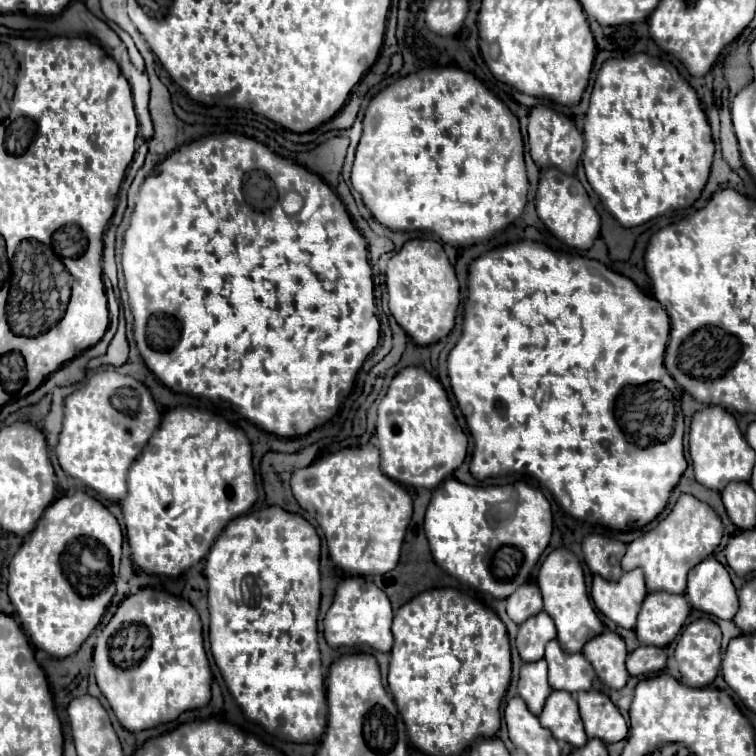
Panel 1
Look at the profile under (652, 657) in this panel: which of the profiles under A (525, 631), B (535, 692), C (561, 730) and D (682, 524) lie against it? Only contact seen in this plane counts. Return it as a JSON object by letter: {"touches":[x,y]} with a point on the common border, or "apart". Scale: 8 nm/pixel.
{"A":"apart","B":"apart","C":"apart","D":"apart"}

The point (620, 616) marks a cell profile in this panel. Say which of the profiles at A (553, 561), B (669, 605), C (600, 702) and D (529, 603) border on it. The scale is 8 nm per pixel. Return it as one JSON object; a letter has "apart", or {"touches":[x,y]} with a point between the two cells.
{"A":{"touches":[592,602]},"B":{"touches":[639,610]},"C":"apart","D":"apart"}

